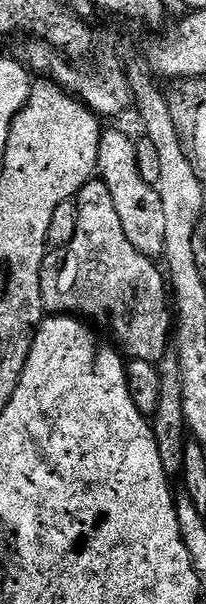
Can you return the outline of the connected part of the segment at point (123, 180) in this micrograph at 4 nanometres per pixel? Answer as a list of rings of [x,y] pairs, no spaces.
[[[108,127],[104,131],[99,143],[97,176],[105,182],[105,186],[109,186],[109,194],[113,194],[113,203],[129,242],[133,242],[141,254],[162,257],[165,250],[165,213],[161,210],[161,198],[155,185],[145,182],[145,178],[141,178],[141,170],[137,170],[137,150],[132,137],[115,128]]]

